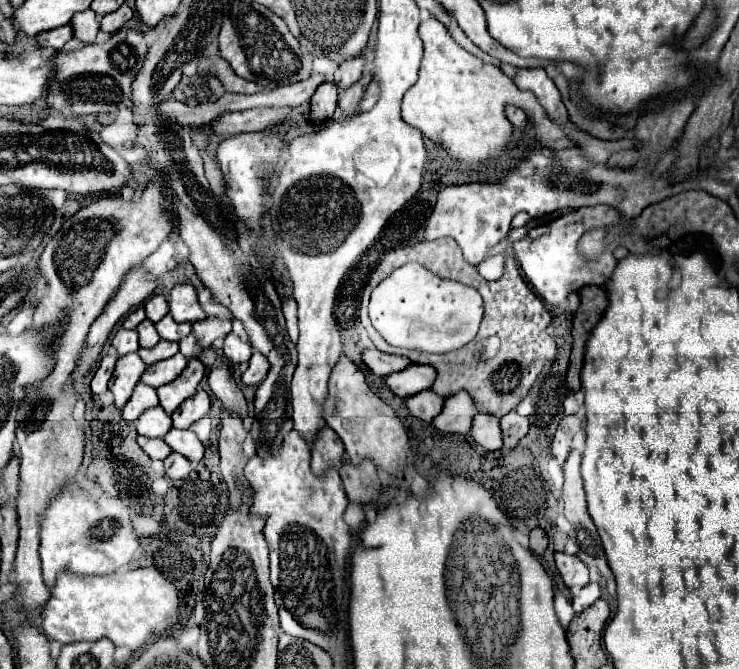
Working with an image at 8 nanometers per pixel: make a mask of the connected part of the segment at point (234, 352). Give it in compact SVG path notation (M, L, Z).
M228 334L226 340L224 340L224 360L232 362L232 364L242 364L242 362L248 362L250 360L250 354L252 354L252 348L248 342L242 342L238 336L234 334Z

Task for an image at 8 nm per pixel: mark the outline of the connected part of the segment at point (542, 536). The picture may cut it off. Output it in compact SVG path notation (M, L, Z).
M534 528L534 530L530 532L530 550L532 550L536 556L540 556L540 554L544 554L546 546L548 546L548 536L546 536L546 532L544 532L542 528Z

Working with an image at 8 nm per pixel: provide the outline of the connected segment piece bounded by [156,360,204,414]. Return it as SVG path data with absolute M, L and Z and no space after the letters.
M190 360L180 378L172 380L168 386L160 386L156 392L164 412L172 414L186 398L190 398L196 392L202 376L204 376L204 364L200 360Z

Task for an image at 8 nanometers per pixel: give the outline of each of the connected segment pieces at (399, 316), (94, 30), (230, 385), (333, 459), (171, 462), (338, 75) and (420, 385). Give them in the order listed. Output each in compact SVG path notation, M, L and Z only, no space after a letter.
M410 262L396 268L374 288L368 312L372 326L388 344L398 348L446 354L462 348L478 334L484 302L472 286L444 280L424 266Z
M84 10L84 12L76 14L76 18L72 18L70 24L72 24L74 38L84 44L92 44L100 30L100 22L92 10Z
M206 350L202 354L202 358L206 360L208 366L212 366L212 372L208 376L208 384L216 396L216 400L222 404L224 410L244 418L248 412L246 400L244 400L244 394L240 392L235 379L232 378L228 366L222 362L222 358L218 358L218 354L214 350Z
M332 428L320 430L316 442L310 446L312 452L312 472L316 476L322 476L328 468L340 466L340 462L346 460L344 444L340 442L338 434Z
M172 452L166 460L164 460L164 470L166 470L166 476L172 478L172 480L180 480L180 478L186 478L192 470L192 464L182 456L182 454L176 454Z
M362 56L342 62L338 66L338 70L334 72L334 80L332 82L338 86L338 90L346 90L348 86L352 86L362 76L362 66L364 66L364 58Z
M410 364L408 368L404 368L396 374L388 374L384 380L396 396L408 398L412 394L428 390L434 384L434 378L436 378L436 370L432 366Z

